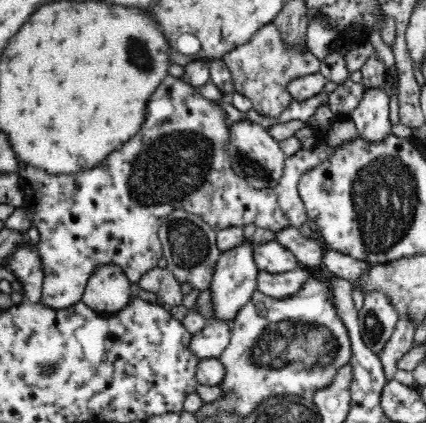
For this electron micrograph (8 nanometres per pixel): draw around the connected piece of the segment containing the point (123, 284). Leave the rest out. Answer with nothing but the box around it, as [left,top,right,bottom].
[82,265,132,315]

